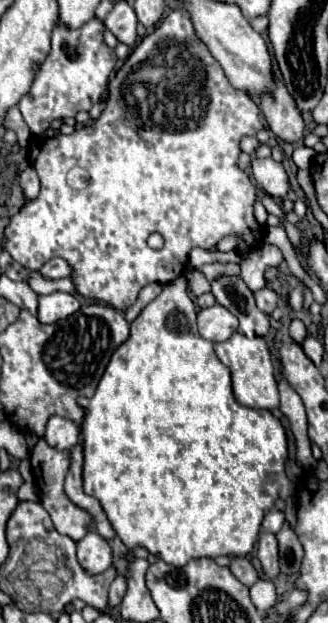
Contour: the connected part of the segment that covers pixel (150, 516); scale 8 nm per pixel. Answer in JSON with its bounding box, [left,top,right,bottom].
[79,276,295,566]

